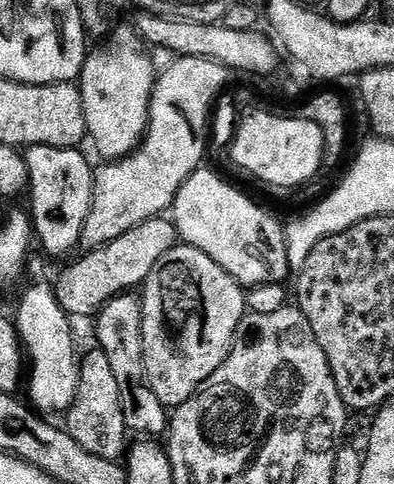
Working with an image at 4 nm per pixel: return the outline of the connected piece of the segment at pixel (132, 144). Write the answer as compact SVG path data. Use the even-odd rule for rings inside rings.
M126 25L111 32L99 49L87 52L80 78L86 132L106 159L129 157L141 146L150 124L150 100L156 80L154 61L146 54L148 49L142 38Z

